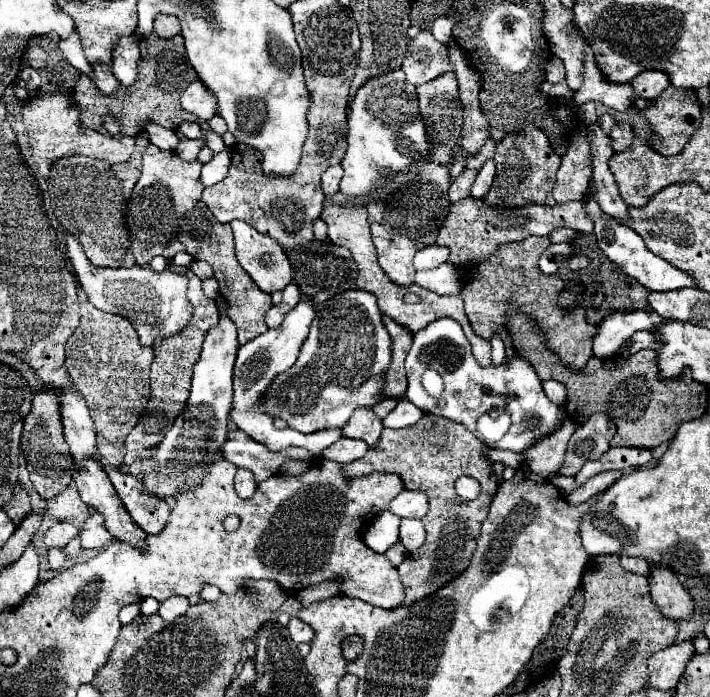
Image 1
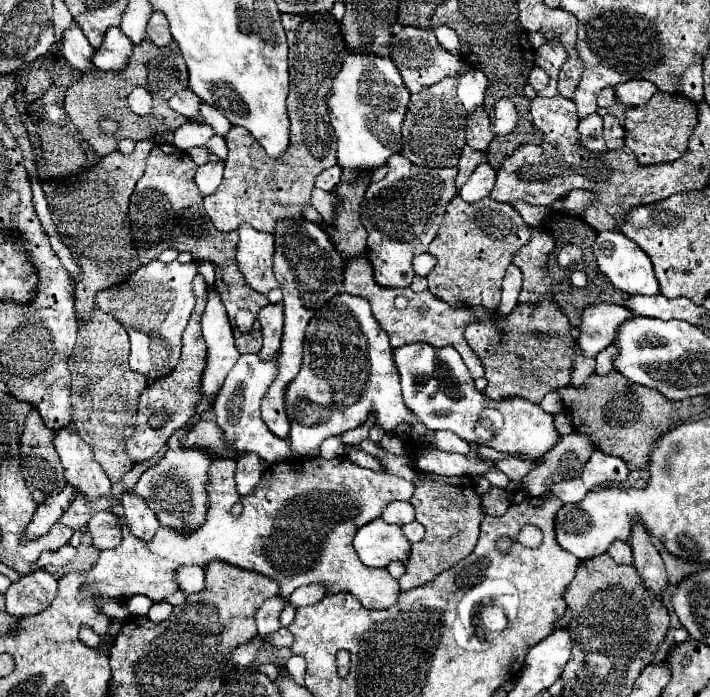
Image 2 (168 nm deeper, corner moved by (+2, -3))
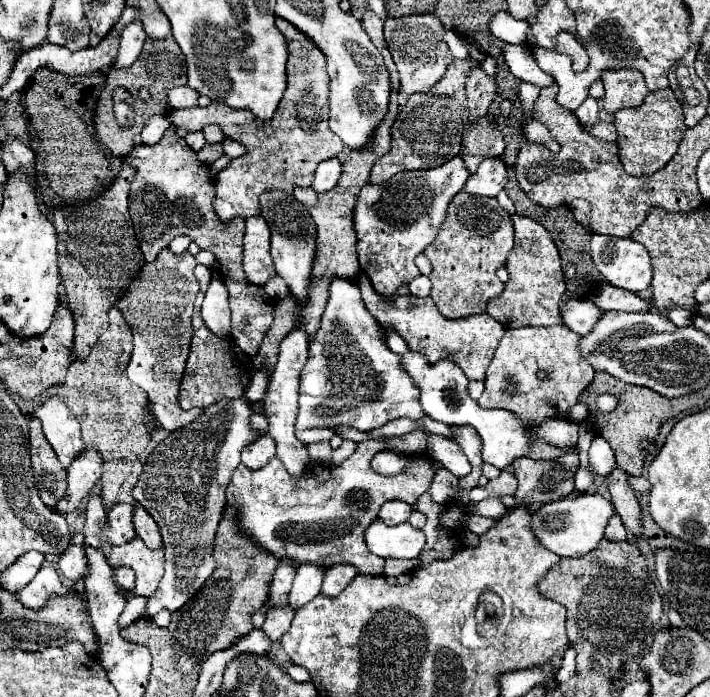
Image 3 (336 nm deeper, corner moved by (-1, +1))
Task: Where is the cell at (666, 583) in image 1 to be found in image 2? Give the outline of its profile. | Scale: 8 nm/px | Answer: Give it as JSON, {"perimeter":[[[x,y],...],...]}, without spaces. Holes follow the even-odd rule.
{"perimeter":[[[641,523],[633,525],[629,545],[633,549],[633,565],[637,573],[641,573],[647,589],[651,589],[657,597],[661,597],[661,591],[667,585],[667,573],[659,551],[651,543],[649,533],[643,529]]]}

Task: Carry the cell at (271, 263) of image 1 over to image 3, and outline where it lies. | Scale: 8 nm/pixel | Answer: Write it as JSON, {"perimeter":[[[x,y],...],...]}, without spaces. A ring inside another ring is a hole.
{"perimeter":[[[262,217],[246,219],[244,273],[254,285],[266,285],[266,281],[276,275],[270,257],[270,229]]]}

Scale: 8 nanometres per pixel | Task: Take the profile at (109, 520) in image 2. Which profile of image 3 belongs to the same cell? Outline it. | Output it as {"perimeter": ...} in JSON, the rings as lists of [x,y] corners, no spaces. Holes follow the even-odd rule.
{"perimeter":[[[116,503],[108,511],[108,543],[110,545],[122,545],[128,543],[134,537],[134,525],[132,525],[132,505]]]}

